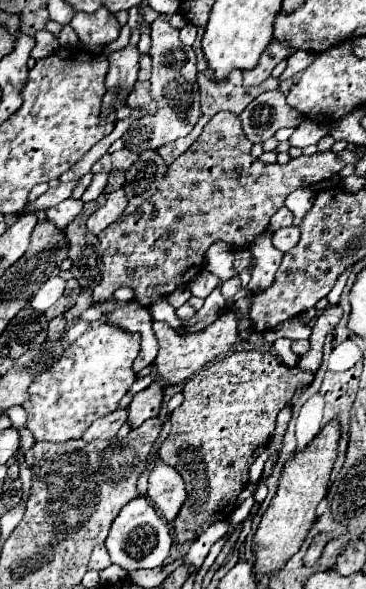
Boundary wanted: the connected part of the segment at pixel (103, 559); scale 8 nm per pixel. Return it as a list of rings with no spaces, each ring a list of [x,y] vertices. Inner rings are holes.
[[[97,545],[97,547],[93,549],[91,561],[89,561],[89,569],[103,571],[103,569],[107,569],[109,565],[111,565],[111,561],[109,561],[109,553],[107,553],[107,549],[105,549],[103,545]]]

